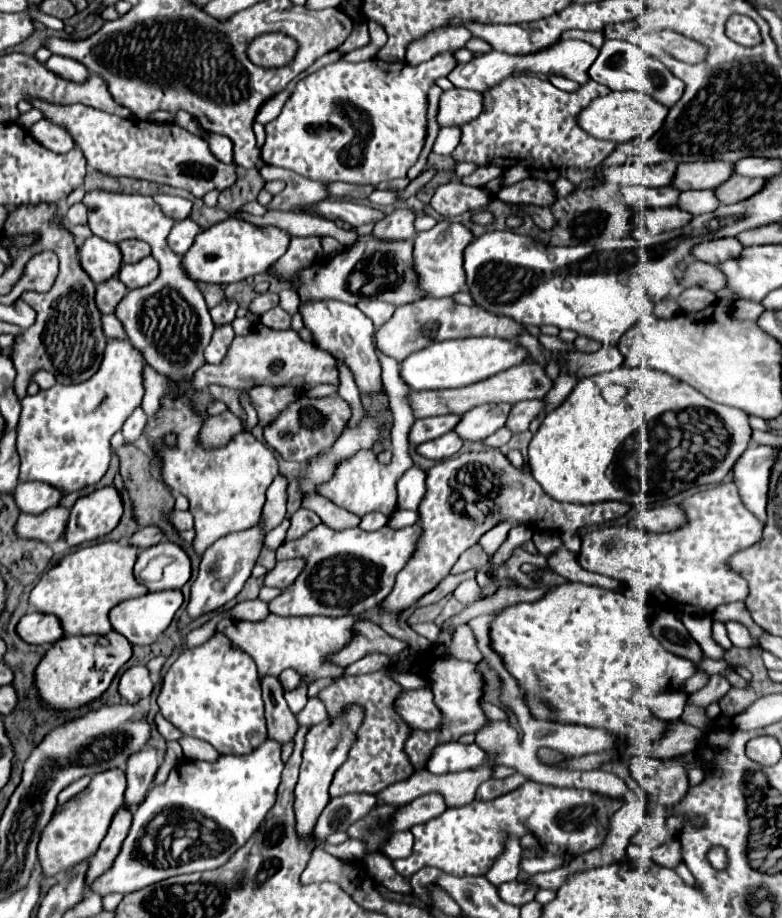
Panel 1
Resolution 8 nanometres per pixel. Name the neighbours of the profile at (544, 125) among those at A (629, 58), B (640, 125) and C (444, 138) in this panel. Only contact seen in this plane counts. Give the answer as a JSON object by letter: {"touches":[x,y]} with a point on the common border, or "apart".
{"A":{"touches":[601,83]},"B":{"touches":[586,131]},"C":{"touches":[460,140]}}

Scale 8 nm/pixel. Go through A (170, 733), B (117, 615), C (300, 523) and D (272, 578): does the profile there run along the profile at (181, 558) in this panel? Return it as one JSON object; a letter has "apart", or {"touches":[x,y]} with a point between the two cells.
{"A":"apart","B":{"touches":[164,589]},"C":"apart","D":"apart"}

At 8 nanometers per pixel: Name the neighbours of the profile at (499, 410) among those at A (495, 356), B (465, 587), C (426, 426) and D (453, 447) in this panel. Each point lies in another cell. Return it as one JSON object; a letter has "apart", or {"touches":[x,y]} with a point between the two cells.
{"A":"apart","B":"apart","C":{"touches":[456,422]},"D":{"touches":[459,435]}}

